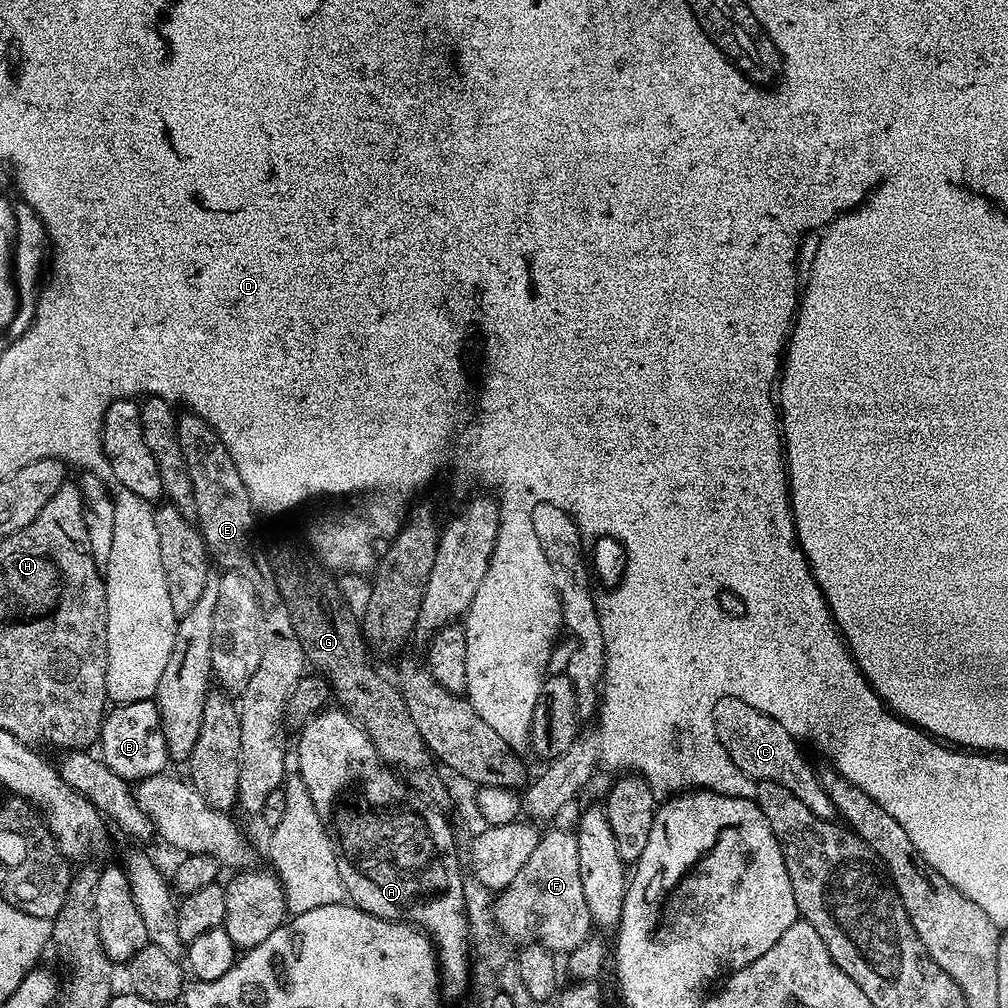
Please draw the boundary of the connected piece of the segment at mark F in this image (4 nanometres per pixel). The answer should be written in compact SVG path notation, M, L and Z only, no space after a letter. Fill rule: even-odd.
M555 826L549 828L549 832L545 831L541 835L538 846L534 846L534 854L530 854L526 866L518 870L514 882L510 882L510 886L503 888L495 897L492 909L496 915L496 925L509 941L520 946L535 942L550 949L553 954L567 954L586 939L594 925L590 918L590 906L586 906L586 898L582 894L582 878L578 874L578 842L575 835Z

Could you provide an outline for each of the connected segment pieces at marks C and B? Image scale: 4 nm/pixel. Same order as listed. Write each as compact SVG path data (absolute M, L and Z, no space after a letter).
M739 694L723 696L712 711L718 742L726 746L726 754L730 754L734 766L754 781L769 780L786 786L786 790L790 790L810 814L818 814L820 820L836 820L838 813L834 802L830 802L830 794L826 794L817 769L812 769L811 762L804 757L805 749L784 727L778 726L774 718L762 714L755 703L748 703L752 702Z
M144 702L105 711L98 722L96 744L100 748L99 759L104 761L104 765L129 782L159 776L167 769L164 767L170 764L166 742L158 737L152 709Z

